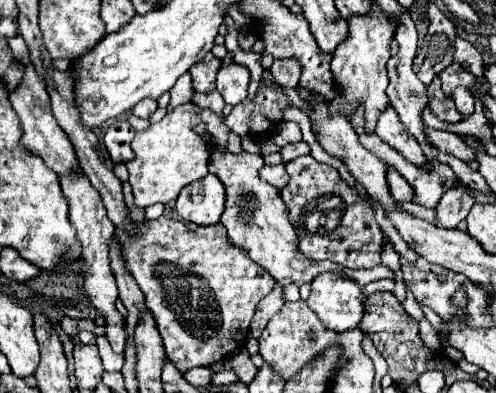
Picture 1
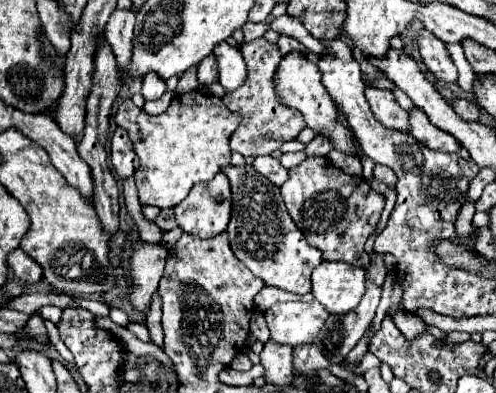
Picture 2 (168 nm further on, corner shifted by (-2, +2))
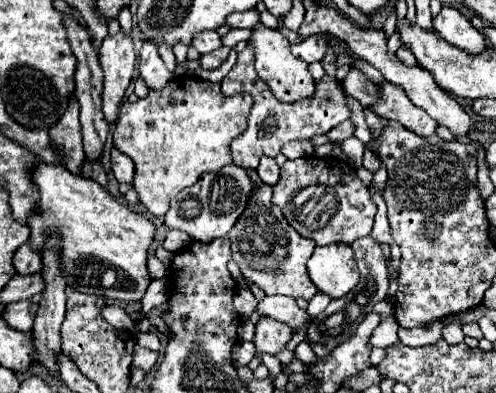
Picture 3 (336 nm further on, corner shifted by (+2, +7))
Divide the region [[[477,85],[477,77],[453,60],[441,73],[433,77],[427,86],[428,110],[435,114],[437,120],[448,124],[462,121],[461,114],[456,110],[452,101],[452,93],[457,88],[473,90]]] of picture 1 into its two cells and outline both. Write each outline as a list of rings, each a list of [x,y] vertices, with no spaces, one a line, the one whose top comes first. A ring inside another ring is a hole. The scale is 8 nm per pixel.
[[[453,60],[451,65],[438,74],[441,79],[442,91],[448,98],[452,98],[452,93],[457,88],[473,90],[473,87],[477,85],[477,77],[457,63],[457,60]]]
[[[439,74],[433,77],[431,84],[427,86],[428,110],[435,114],[437,120],[446,121],[448,124],[462,121],[461,114],[456,110],[452,98],[446,97],[442,91]]]

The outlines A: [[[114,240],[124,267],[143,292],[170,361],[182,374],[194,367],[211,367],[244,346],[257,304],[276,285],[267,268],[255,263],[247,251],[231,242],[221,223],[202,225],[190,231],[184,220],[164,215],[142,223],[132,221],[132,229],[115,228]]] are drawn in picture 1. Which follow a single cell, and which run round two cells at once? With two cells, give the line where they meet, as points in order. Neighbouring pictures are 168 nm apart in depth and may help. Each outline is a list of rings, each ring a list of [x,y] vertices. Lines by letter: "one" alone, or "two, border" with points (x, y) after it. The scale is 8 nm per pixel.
A: one

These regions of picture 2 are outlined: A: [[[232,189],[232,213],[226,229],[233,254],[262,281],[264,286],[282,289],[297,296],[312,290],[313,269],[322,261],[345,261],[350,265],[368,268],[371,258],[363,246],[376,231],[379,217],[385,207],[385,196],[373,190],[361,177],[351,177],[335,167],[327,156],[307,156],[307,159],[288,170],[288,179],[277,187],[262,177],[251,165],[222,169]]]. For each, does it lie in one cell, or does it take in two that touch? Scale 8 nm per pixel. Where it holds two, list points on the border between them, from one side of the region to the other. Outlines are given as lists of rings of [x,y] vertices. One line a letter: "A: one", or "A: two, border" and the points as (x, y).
A: two, border (280, 187), (280, 197), (288, 215), (324, 260)

